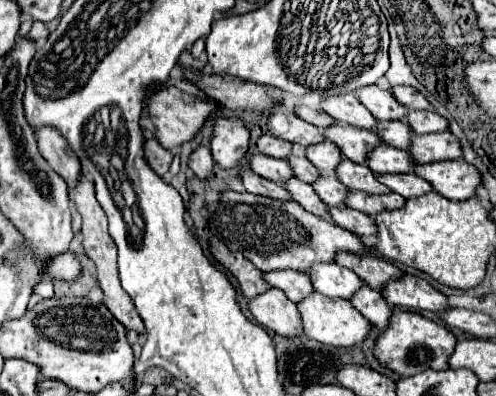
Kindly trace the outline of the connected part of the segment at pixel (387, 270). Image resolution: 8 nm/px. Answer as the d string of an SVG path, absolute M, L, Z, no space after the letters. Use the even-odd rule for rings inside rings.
M341 253L337 257L337 263L355 271L371 289L375 289L379 293L383 293L383 289L389 281L395 281L405 275L393 263L381 261L381 257L373 257L373 255L359 257L359 255L351 255L351 253Z

